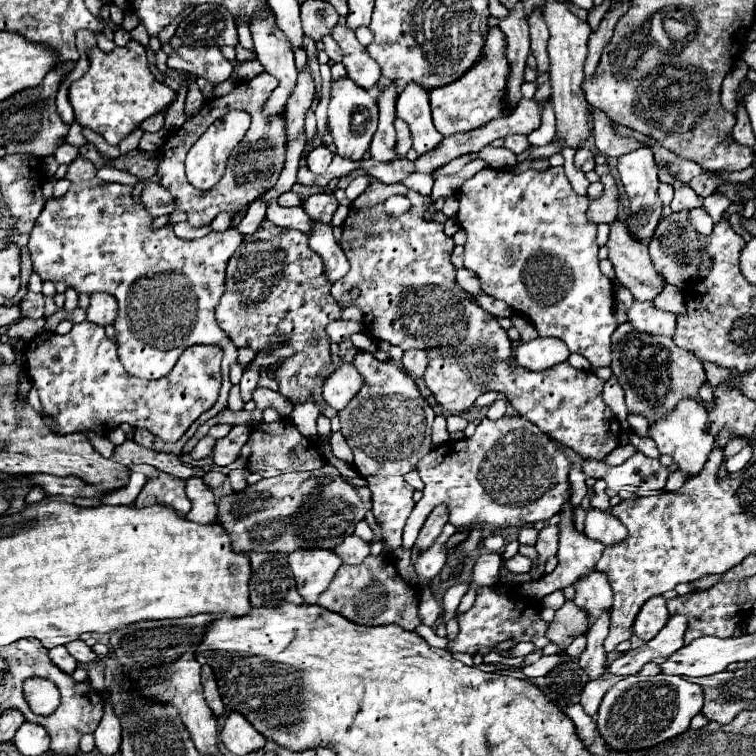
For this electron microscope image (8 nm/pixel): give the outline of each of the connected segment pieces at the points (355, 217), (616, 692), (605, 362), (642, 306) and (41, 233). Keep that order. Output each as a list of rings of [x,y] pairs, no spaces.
[[[374,179],[368,191],[350,205],[350,215],[342,225],[342,249],[350,261],[350,271],[332,285],[332,297],[340,305],[350,303],[348,293],[352,287],[358,287],[362,293],[354,303],[364,311],[364,331],[370,337],[388,341],[390,345],[398,345],[402,349],[408,349],[420,341],[428,345],[430,363],[426,367],[424,381],[444,411],[462,413],[472,407],[478,395],[498,391],[506,395],[518,415],[538,425],[554,441],[574,449],[584,459],[604,461],[604,457],[620,445],[622,433],[620,421],[614,419],[614,413],[602,401],[604,383],[592,371],[578,371],[570,363],[534,373],[518,367],[516,361],[512,363],[512,341],[508,339],[506,331],[490,313],[476,305],[472,295],[462,291],[456,283],[456,267],[450,263],[454,241],[444,235],[442,223],[430,223],[422,217],[422,213],[430,209],[432,199],[406,189],[404,195],[410,199],[410,211],[400,217],[390,217],[384,213],[384,201],[388,197],[386,191],[388,195],[394,195],[398,189],[396,185],[384,185]]]
[[[626,675],[602,699],[598,731],[610,749],[640,751],[684,733],[694,715],[700,713],[704,693],[698,685],[676,675]]]
[[[552,167],[548,169],[546,173],[538,173],[534,169],[528,169],[524,173],[518,173],[514,175],[512,171],[502,171],[502,169],[482,169],[480,173],[476,173],[472,179],[468,179],[460,191],[458,191],[458,201],[460,201],[460,211],[456,215],[456,221],[460,223],[460,227],[466,231],[468,235],[468,241],[466,241],[466,255],[464,255],[464,265],[466,269],[474,271],[480,279],[480,285],[482,285],[482,291],[486,295],[492,295],[496,299],[502,299],[506,301],[512,309],[516,309],[518,313],[526,315],[538,329],[538,333],[542,337],[558,337],[562,339],[568,349],[572,353],[580,353],[584,355],[590,365],[592,365],[592,371],[600,369],[600,367],[608,367],[610,365],[610,335],[614,333],[616,329],[616,317],[614,317],[614,285],[612,281],[600,271],[598,267],[598,243],[596,243],[596,223],[592,223],[588,217],[586,217],[586,211],[588,211],[588,205],[590,205],[590,199],[588,197],[582,197],[582,195],[576,195],[564,175],[564,169],[562,167]]]
[[[634,301],[628,309],[628,321],[642,333],[648,335],[674,335],[676,315],[668,311],[660,311],[652,301]]]
[[[100,179],[72,183],[68,193],[60,199],[50,199],[40,213],[32,235],[30,235],[30,255],[34,271],[44,281],[64,281],[68,287],[76,287],[78,293],[94,293],[106,291],[116,297],[118,301],[118,319],[116,319],[116,343],[118,343],[118,357],[128,375],[140,379],[160,379],[172,371],[174,363],[182,355],[182,351],[190,345],[216,345],[222,349],[224,357],[221,362],[222,383],[220,397],[215,405],[204,412],[186,433],[174,443],[165,442],[154,437],[147,429],[136,429],[134,441],[144,447],[152,447],[164,453],[180,455],[182,447],[196,433],[204,422],[214,417],[228,405],[229,391],[232,383],[229,378],[230,365],[236,362],[236,347],[230,337],[218,327],[214,319],[214,309],[224,293],[224,273],[230,255],[242,243],[242,235],[236,229],[228,229],[224,233],[210,231],[202,239],[184,241],[174,235],[172,229],[152,229],[152,217],[148,215],[146,207],[140,201],[134,201],[132,187],[106,183]]]

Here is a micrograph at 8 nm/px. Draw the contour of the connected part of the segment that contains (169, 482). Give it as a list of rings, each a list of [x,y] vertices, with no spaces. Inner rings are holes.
[[[133,465],[130,467],[131,474],[138,473],[138,471],[150,475],[150,481],[144,485],[144,489],[140,491],[140,495],[136,499],[138,507],[164,503],[182,515],[190,511],[190,499],[184,493],[184,481],[182,479],[166,475],[166,473],[158,473],[150,465]]]

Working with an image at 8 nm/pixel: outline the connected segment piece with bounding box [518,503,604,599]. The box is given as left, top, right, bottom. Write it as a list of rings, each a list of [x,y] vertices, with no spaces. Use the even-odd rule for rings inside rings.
[[[566,503],[562,507],[562,523],[558,525],[560,527],[560,549],[558,549],[558,567],[550,573],[550,575],[542,575],[540,579],[532,579],[532,581],[526,581],[526,583],[520,583],[520,591],[526,595],[526,597],[534,597],[534,599],[542,599],[546,595],[550,595],[552,591],[558,591],[558,589],[564,589],[564,587],[570,587],[574,585],[574,579],[582,579],[582,575],[586,575],[586,571],[594,571],[596,569],[596,563],[604,551],[604,545],[598,543],[598,541],[592,541],[588,539],[584,533],[578,533],[576,527],[574,527],[574,521],[572,521],[572,509],[570,509],[570,503]]]

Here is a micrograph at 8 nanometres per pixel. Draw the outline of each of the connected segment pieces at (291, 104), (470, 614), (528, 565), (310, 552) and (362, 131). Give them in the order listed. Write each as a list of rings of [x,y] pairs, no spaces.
[[[306,65],[304,69],[298,71],[298,83],[296,83],[296,87],[294,87],[294,91],[286,103],[286,135],[288,135],[288,141],[304,129],[304,115],[312,105],[314,93],[316,93],[314,79],[312,79],[312,73]]]
[[[478,587],[476,589],[476,601],[472,605],[472,609],[468,609],[466,613],[460,613],[458,617],[458,625],[460,625],[460,633],[456,637],[452,645],[452,651],[464,651],[464,653],[472,653],[472,655],[486,655],[492,647],[496,647],[502,641],[532,641],[536,651],[532,651],[530,655],[526,655],[524,665],[526,663],[534,663],[540,655],[542,649],[550,643],[546,639],[546,629],[548,623],[544,623],[540,619],[540,607],[530,601],[530,599],[512,599],[506,597],[498,591],[494,591],[492,587]]]
[[[514,555],[512,559],[508,559],[508,561],[504,561],[504,567],[510,571],[510,573],[530,573],[530,569],[532,569],[532,561],[528,559],[528,557],[524,557],[524,555]]]
[[[300,549],[288,555],[288,563],[292,567],[296,587],[304,597],[304,603],[318,603],[318,595],[326,591],[330,581],[334,579],[342,559],[334,551],[322,549]]]
[[[340,79],[332,83],[332,99],[328,105],[328,123],[332,127],[332,137],[334,145],[338,147],[338,155],[352,159],[352,161],[362,161],[364,153],[370,147],[372,135],[378,127],[378,101],[374,95],[370,95],[366,89],[358,87],[350,79]]]

